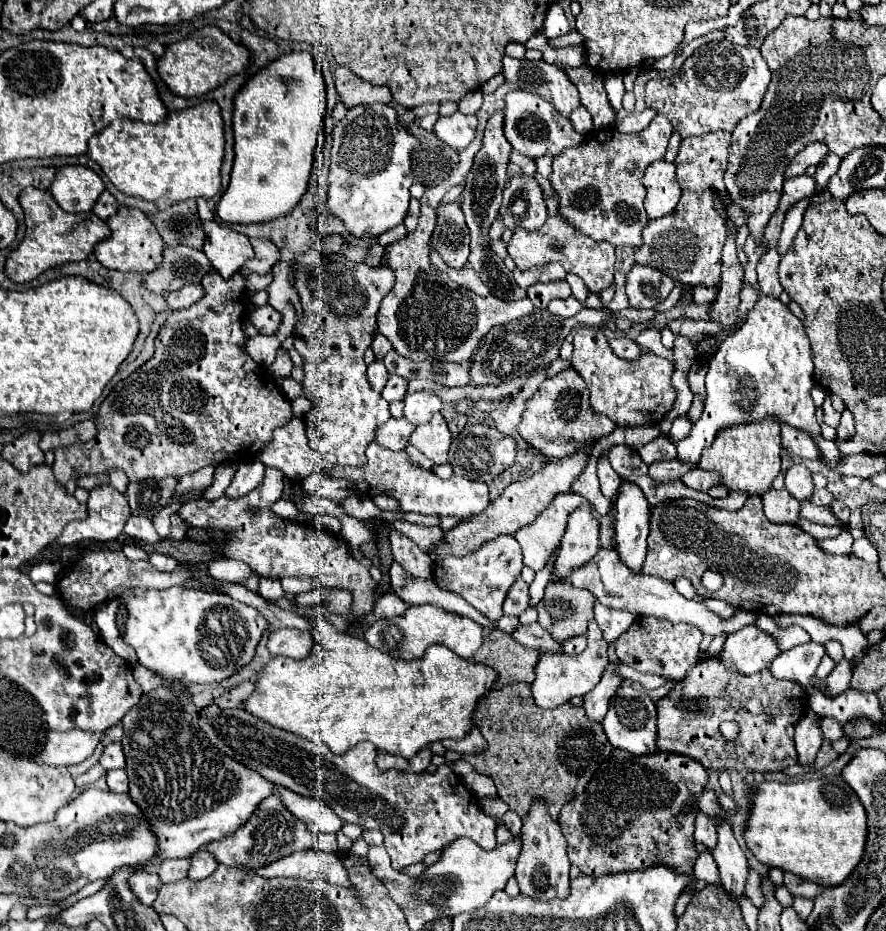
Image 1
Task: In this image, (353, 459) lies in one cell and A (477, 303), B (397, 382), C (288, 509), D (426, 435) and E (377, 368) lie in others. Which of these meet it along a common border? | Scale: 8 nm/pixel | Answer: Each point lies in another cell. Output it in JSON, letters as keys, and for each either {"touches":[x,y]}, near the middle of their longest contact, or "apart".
{"A":{"touches":[381,301]},"B":{"touches":[384,398]},"C":"apart","D":"apart","E":{"touches":[370,382]}}

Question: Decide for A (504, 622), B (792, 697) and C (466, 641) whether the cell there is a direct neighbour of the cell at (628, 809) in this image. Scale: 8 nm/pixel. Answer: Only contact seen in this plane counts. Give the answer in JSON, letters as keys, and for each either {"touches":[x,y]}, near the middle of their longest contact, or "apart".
{"A":"apart","B":{"touches":[687,756]},"C":"apart"}

